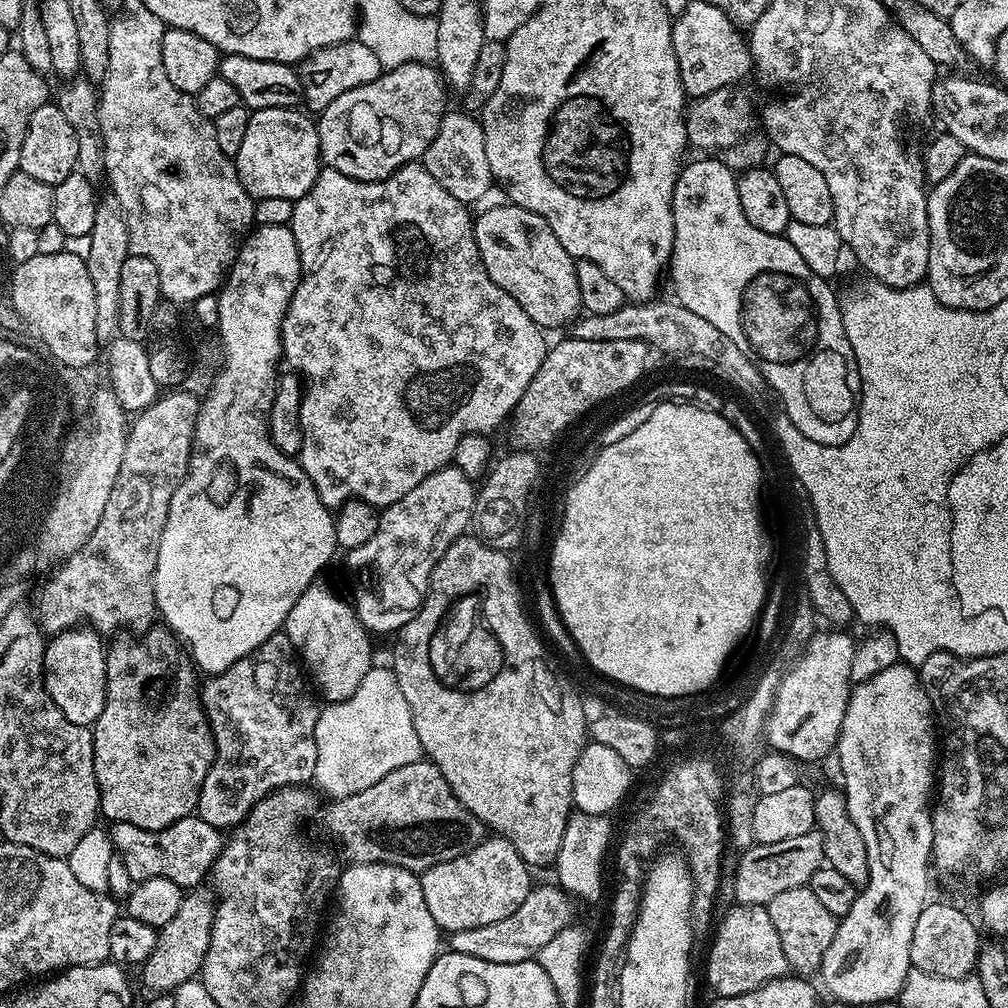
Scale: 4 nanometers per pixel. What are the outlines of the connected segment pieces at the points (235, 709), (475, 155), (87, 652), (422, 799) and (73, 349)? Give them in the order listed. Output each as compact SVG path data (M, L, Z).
M284 630L275 632L246 658L234 662L234 666L216 676L208 676L205 681L200 688L200 707L203 708L212 731L216 756L200 787L198 815L210 822L210 826L232 830L243 824L256 803L266 799L270 793L279 788L307 785L315 777L318 762L316 723L320 717L321 705L316 704L312 697L313 689L306 679L296 647Z
M445 111L438 134L425 150L422 163L434 178L438 178L438 182L442 182L442 186L446 186L446 191L466 205L475 205L475 200L482 199L494 188L490 162L486 159L483 123L464 112Z
M73 626L57 632L44 649L44 688L54 698L54 706L83 728L95 724L106 702L108 654L101 633L91 626Z
M427 758L398 766L398 770L390 770L390 774L374 782L374 786L333 799L329 804L332 805L324 812L324 824L330 835L344 843L345 861L354 864L401 864L419 874L443 860L458 858L478 846L486 836L485 825L456 797L442 770Z
M65 250L58 254L37 254L37 260L15 265L20 276L16 281L16 304L28 304L28 316L40 324L40 332L48 336L48 344L52 344L56 356L64 356L64 360L84 360L84 356L92 355L92 324L94 322L94 282L90 282L90 270L87 259L73 250Z

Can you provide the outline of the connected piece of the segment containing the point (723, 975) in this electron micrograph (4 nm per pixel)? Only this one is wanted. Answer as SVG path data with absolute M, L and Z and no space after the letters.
M736 904L735 906L729 907L729 912L725 914L714 928L714 935L716 937L712 940L712 949L708 952L708 984L716 991L717 997L721 996L741 996L747 992L753 992L758 990L764 984L769 984L771 980L779 980L780 977L789 975L790 965L786 958L786 950L782 948L782 938L778 938L778 930L774 930L774 922L770 922L770 914L768 913L767 907L763 904Z

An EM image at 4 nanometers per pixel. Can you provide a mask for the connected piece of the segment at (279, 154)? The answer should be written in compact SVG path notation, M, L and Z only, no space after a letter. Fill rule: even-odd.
M257 108L249 115L246 135L234 158L236 173L253 201L286 198L298 201L314 186L322 167L316 120L295 108Z

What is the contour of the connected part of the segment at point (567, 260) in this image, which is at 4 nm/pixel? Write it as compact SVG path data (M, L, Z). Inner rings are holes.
M511 202L488 208L475 217L472 229L478 242L478 254L486 266L486 274L541 329L571 325L581 311L576 277L576 260L558 242L546 218Z

